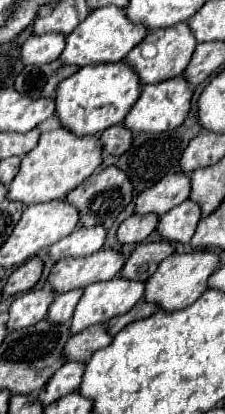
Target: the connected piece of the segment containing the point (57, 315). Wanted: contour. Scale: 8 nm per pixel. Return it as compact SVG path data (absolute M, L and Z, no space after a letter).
M71 289L67 293L59 293L55 297L55 301L51 303L49 307L49 315L47 319L51 323L63 323L63 321L71 321L73 317L73 311L75 311L75 305L79 303L83 295L83 289Z

